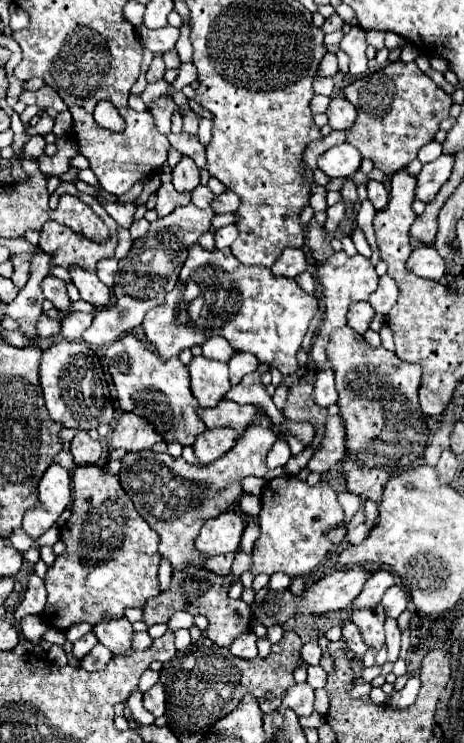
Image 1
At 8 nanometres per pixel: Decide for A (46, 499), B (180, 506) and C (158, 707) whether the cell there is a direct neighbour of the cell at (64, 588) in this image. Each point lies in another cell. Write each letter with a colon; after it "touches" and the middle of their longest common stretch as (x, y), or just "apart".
A: touches (71, 489)
B: touches (139, 515)
C: apart

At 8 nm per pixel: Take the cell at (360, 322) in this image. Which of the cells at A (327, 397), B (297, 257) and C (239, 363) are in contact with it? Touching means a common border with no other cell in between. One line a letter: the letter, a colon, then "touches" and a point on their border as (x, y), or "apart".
A: apart
B: apart
C: apart

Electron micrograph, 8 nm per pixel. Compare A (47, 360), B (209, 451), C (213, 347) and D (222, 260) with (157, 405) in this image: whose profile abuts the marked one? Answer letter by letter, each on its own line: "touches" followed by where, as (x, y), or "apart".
A: touches (103, 364)
B: touches (198, 436)
C: apart
D: touches (157, 353)

